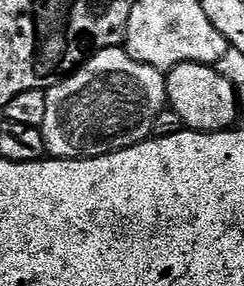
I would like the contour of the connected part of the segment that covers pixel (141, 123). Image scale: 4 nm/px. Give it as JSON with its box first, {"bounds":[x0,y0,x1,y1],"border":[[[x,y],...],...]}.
{"bounds":[44,48,166,158],"border":[[[123,48],[98,50],[83,66],[46,92],[44,149],[53,158],[97,158],[137,146],[152,137],[152,121],[166,106],[166,78],[153,66],[142,64]]]}

